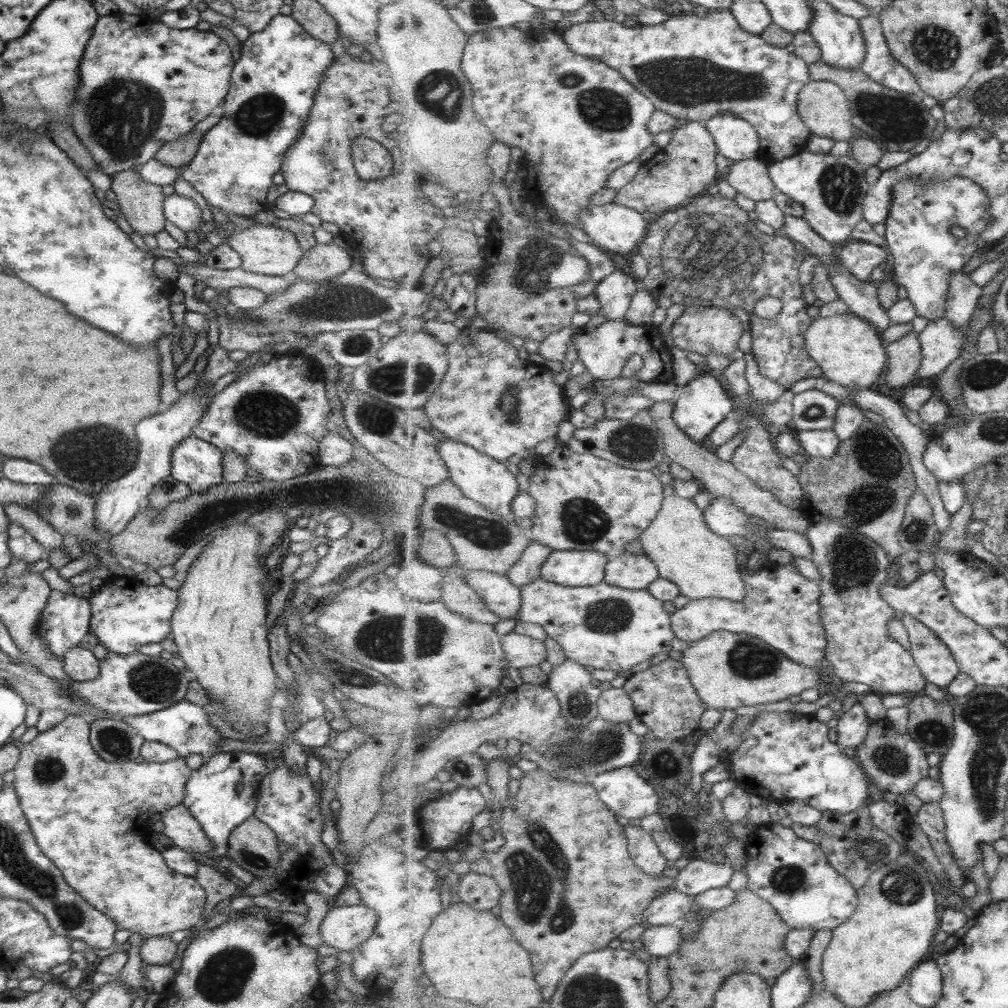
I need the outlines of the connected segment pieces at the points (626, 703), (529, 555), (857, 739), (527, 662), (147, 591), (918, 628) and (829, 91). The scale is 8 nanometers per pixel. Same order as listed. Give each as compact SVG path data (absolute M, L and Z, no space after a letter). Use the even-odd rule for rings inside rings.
M611 687L602 691L598 702L599 716L608 719L613 724L628 723L638 718L634 702L624 689Z
M532 540L530 546L525 549L522 559L515 567L512 567L507 576L509 581L520 589L541 579L543 564L546 558L554 551L550 546Z
M856 702L847 712L839 718L837 742L844 748L858 748L868 737L870 725L873 722L867 717L861 702Z
M507 633L502 637L502 647L510 666L519 670L539 666L547 656L544 641L523 634Z
M112 576L102 581L101 586L92 590L86 598L91 613L88 634L93 634L108 652L119 656L135 654L139 646L159 643L171 632L170 618L176 605L176 596L175 585L172 583L146 586L135 578Z
M899 614L911 635L911 652L924 677L931 684L945 690L962 672L951 649L920 620L912 614Z
M812 81L800 93L798 111L813 134L848 142L855 132L850 103L837 84Z

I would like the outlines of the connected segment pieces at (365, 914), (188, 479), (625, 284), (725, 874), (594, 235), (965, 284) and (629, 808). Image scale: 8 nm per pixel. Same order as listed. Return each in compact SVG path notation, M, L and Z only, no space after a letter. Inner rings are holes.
M362 905L327 906L319 935L323 944L338 952L351 952L369 938L375 922L375 913Z
M189 437L183 439L171 451L171 479L176 482L186 484L191 493L204 493L207 488L221 483L222 454L217 447L199 440L199 438Z
M620 270L604 278L595 290L601 303L601 311L607 321L624 320L630 309L634 294L641 288L640 281L630 272Z
M726 857L721 863L693 859L687 866L679 870L673 889L691 896L698 895L711 890L711 888L728 886L734 872L733 866Z
M616 202L604 205L588 206L578 216L583 232L592 240L592 243L610 252L612 255L631 252L633 248L640 248L649 232L650 222L645 221L642 212L617 204Z
M961 270L950 278L950 292L947 297L946 317L957 326L967 329L973 318L977 304L983 296L981 286L977 286L969 275Z
M633 768L602 772L592 782L607 806L627 820L641 820L659 810L657 790Z

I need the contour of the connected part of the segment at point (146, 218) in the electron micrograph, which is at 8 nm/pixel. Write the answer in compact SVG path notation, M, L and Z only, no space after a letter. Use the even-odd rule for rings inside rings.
M136 169L118 172L110 177L110 189L115 194L116 204L120 208L120 212L124 216L127 224L133 232L139 235L149 234L155 235L163 230L163 222L165 222L162 213L162 202L164 195L161 187L147 182L142 182L138 176Z

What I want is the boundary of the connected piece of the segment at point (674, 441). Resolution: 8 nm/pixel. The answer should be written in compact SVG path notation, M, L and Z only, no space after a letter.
M660 401L656 402L651 408L652 415L657 421L657 426L659 426L659 432L663 436L663 444L665 444L665 451L663 452L665 452L665 456L681 464L683 468L687 468L695 476L695 480L698 479L704 484L705 489L711 496L731 498L739 510L743 510L749 516L763 519L768 526L776 529L794 530L807 535L813 520L804 515L804 510L791 510L789 506L781 504L771 492L763 490L761 486L755 484L755 481L747 478L743 472L739 472L730 461L721 460L710 447L694 442L675 423L674 406L671 403L671 401Z

